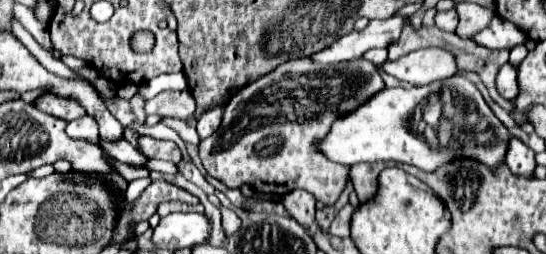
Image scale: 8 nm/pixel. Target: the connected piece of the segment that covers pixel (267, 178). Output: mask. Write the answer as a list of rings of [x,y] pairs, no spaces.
[[[305,58],[289,60],[267,76],[261,76],[235,92],[235,98],[231,98],[225,106],[219,130],[201,140],[199,158],[209,176],[221,180],[229,188],[239,188],[245,182],[263,194],[287,194],[301,188],[311,192],[325,206],[333,206],[349,182],[349,166],[339,166],[329,158],[323,158],[323,154],[319,154],[319,138],[327,136],[327,130],[331,130],[331,122],[335,122],[335,118],[357,110],[363,102],[367,102],[367,98],[373,98],[383,88],[385,82],[377,66],[365,58],[341,62],[339,66],[307,62]]]

